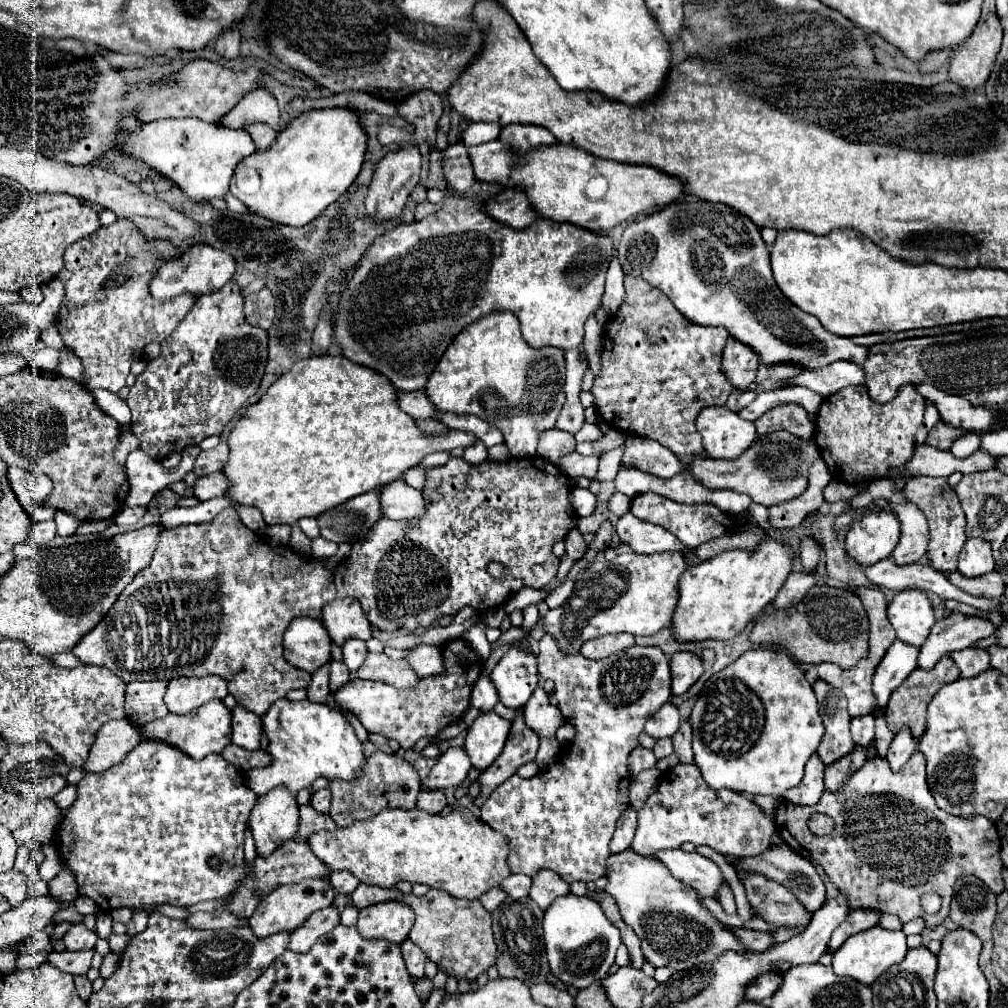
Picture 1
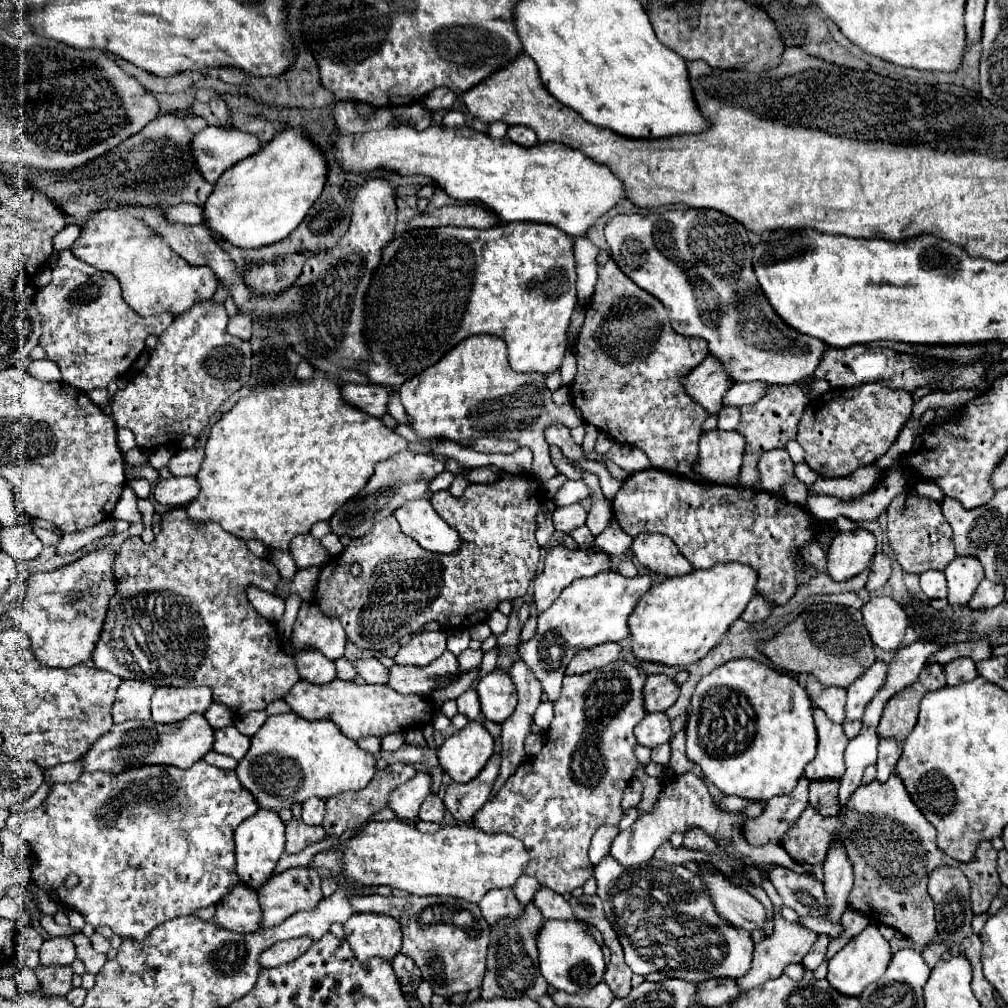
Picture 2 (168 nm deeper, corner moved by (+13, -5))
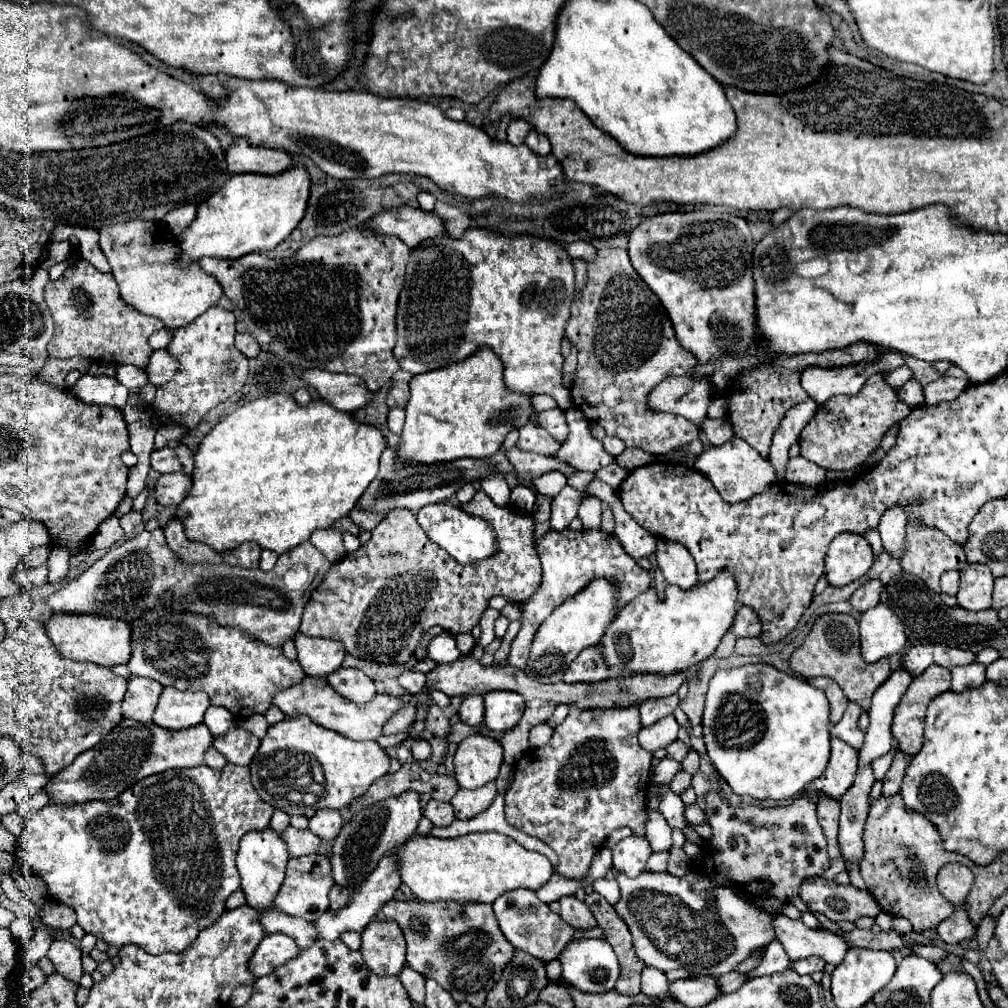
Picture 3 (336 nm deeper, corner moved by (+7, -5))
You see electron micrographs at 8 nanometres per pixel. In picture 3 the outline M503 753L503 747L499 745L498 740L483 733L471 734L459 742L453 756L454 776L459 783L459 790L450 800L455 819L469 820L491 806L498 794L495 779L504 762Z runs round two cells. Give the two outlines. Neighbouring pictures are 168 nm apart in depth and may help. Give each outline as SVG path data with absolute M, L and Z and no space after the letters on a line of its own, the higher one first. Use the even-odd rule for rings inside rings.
M483 733L461 740L453 756L454 776L459 787L475 790L495 781L504 762L503 753L498 740Z
M495 781L484 784L484 786L475 790L466 790L459 787L455 796L450 800L455 819L469 820L481 814L488 806L491 806L496 794L498 794L498 791Z

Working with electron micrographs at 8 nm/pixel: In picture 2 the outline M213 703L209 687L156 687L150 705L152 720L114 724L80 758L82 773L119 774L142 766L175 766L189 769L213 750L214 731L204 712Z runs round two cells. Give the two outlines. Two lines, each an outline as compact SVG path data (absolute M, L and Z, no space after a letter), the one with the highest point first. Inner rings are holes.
M156 687L150 705L153 721L180 723L194 713L204 714L213 703L209 687Z
M194 713L180 723L160 724L152 720L128 720L114 724L80 758L82 773L119 774L142 766L175 766L189 769L213 750L214 731L203 714Z

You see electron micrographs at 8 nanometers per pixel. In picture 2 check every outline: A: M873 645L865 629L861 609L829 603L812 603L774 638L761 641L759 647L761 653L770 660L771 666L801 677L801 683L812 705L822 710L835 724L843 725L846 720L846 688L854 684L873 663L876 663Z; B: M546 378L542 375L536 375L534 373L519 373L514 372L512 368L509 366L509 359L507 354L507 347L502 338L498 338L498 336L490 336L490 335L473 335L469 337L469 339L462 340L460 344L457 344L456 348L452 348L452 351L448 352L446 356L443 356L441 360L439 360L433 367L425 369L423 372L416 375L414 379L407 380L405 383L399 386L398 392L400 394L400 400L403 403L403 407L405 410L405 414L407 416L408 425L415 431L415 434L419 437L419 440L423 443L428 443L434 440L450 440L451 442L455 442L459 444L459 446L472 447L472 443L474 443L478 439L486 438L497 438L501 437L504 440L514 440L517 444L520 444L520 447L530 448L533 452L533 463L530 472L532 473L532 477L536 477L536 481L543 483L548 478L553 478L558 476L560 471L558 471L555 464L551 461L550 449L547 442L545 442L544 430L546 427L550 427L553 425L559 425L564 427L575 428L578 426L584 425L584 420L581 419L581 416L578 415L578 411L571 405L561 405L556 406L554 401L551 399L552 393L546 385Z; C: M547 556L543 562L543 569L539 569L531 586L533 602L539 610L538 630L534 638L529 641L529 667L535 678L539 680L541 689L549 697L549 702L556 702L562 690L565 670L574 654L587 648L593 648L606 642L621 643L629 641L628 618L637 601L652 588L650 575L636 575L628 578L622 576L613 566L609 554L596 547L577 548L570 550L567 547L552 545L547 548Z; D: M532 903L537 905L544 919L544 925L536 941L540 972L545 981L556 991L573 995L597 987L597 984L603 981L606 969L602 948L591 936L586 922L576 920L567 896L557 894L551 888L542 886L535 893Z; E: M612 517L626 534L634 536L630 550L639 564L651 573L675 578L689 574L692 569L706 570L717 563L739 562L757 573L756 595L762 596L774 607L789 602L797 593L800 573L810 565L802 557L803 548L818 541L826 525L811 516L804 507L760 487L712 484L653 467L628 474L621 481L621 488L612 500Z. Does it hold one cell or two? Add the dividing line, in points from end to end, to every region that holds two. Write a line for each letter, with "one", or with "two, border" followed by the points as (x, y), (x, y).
A: two, border (800, 676), (809, 673), (825, 685), (834, 685), (845, 689)
B: one
C: two, border (614, 570), (577, 577), (560, 592), (540, 617)
D: two, border (575, 920), (550, 919), (544, 921)
E: two, border (634, 536), (641, 532), (657, 532), (667, 535), (692, 568)

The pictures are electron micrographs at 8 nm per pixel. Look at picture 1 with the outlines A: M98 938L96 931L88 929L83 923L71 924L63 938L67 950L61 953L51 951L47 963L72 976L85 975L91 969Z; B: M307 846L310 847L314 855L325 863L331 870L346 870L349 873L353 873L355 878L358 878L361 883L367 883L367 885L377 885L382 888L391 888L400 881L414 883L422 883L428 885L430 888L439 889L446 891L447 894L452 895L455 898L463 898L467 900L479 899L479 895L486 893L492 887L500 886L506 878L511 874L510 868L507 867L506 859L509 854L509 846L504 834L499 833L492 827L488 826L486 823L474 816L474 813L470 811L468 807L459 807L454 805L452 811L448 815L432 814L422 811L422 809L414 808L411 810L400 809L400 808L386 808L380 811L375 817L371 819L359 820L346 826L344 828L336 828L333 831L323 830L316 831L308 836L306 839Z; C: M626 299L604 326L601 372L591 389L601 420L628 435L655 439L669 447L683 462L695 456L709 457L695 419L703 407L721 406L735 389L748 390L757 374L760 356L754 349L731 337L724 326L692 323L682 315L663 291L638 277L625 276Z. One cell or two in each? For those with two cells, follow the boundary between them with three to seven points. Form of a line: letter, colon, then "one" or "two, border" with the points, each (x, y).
A: two, border (94, 949), (80, 950), (66, 950)
B: one
C: two, border (730, 335), (723, 346), (721, 369), (735, 388)

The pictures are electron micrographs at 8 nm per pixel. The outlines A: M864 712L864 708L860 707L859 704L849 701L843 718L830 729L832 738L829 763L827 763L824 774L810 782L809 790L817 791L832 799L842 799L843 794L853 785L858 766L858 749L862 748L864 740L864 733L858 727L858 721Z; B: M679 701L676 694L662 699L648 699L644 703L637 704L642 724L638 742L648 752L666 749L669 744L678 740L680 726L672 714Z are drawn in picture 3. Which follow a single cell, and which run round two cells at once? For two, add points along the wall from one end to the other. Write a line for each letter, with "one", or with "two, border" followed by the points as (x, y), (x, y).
A: two, border (832, 737), (838, 737), (857, 749)
B: two, border (671, 715), (665, 715), (661, 719), (642, 727)

